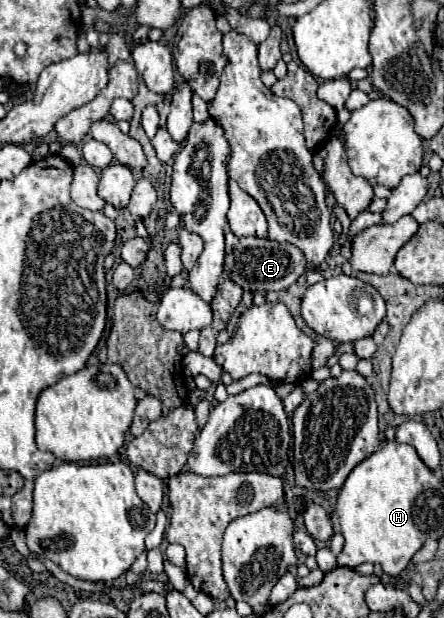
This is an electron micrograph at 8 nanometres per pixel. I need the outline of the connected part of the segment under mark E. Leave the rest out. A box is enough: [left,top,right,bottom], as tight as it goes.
[225,237,307,291]

